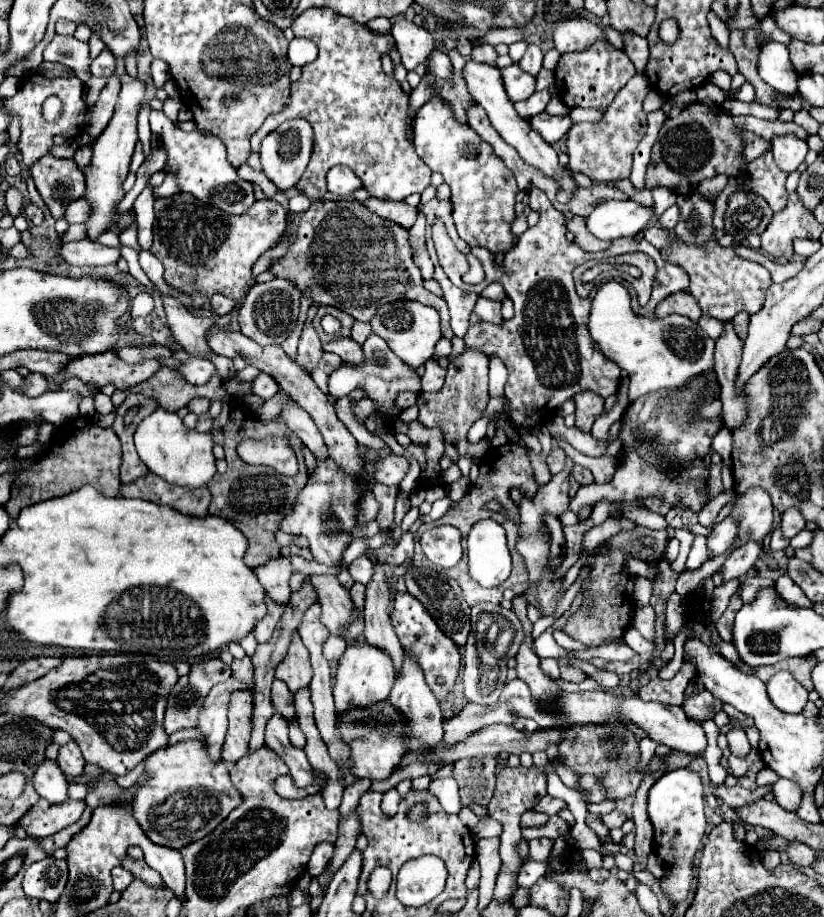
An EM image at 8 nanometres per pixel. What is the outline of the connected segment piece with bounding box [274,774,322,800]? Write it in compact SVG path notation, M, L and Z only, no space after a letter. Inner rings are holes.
M284 774L284 776L278 776L276 782L274 782L274 788L276 788L276 794L286 798L286 800L294 800L294 798L304 798L306 794L314 794L318 792L322 786L318 784L312 784L308 786L308 790L304 788L298 788L294 782L292 782L292 776L290 774Z

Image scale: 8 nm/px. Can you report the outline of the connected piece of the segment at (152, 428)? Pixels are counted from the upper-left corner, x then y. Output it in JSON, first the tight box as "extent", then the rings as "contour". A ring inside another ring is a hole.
{"extent":[134,396,232,488],"contour":[[[225,396],[221,403],[221,413],[213,420],[212,429],[209,432],[202,432],[202,434],[184,426],[184,422],[174,412],[164,412],[162,408],[152,412],[148,418],[144,418],[138,424],[138,428],[134,432],[134,444],[136,444],[136,450],[138,450],[138,456],[142,458],[142,462],[154,474],[164,478],[168,484],[184,486],[184,488],[206,486],[216,474],[216,458],[212,454],[212,446],[214,446],[212,430],[222,429],[227,424],[232,408],[232,397]]]}

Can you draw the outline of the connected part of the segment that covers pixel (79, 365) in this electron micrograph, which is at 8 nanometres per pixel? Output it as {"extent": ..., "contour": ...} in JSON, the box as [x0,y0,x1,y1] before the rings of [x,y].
{"extent":[50,350,162,390],"contour":[[[114,350],[102,354],[84,354],[72,360],[72,364],[68,364],[68,372],[64,372],[64,376],[56,376],[50,380],[50,390],[56,390],[56,386],[70,376],[80,378],[82,382],[96,380],[96,384],[102,386],[114,384],[116,388],[128,390],[140,384],[142,380],[154,376],[160,368],[162,364],[158,360],[146,360],[146,358],[140,360],[138,364],[130,364],[122,360]]]}

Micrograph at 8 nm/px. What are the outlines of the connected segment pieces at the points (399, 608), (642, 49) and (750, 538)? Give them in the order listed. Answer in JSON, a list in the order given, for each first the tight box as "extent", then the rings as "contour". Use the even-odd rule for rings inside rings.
[{"extent":[390,592,460,700],"contour":[[[408,592],[396,594],[390,618],[392,618],[392,626],[394,626],[394,630],[396,630],[402,646],[408,648],[414,654],[414,658],[418,660],[418,664],[424,670],[428,686],[432,688],[432,692],[436,694],[436,698],[442,700],[448,694],[448,690],[454,686],[456,676],[458,676],[458,668],[460,668],[458,646],[436,626],[436,622],[428,614],[428,610],[416,598],[412,598]],[[438,678],[442,678],[444,684],[438,684]]]},{"extent":[622,32,648,70],"contour":[[[624,32],[622,40],[624,40],[624,52],[634,62],[636,70],[644,70],[644,66],[648,62],[648,42],[646,42],[646,38],[636,36],[634,32]]]},{"extent":[728,488,772,548],"contour":[[[750,488],[740,496],[728,514],[738,522],[738,536],[732,546],[742,548],[748,542],[764,544],[764,538],[772,530],[772,512],[772,502],[762,488]]]}]

